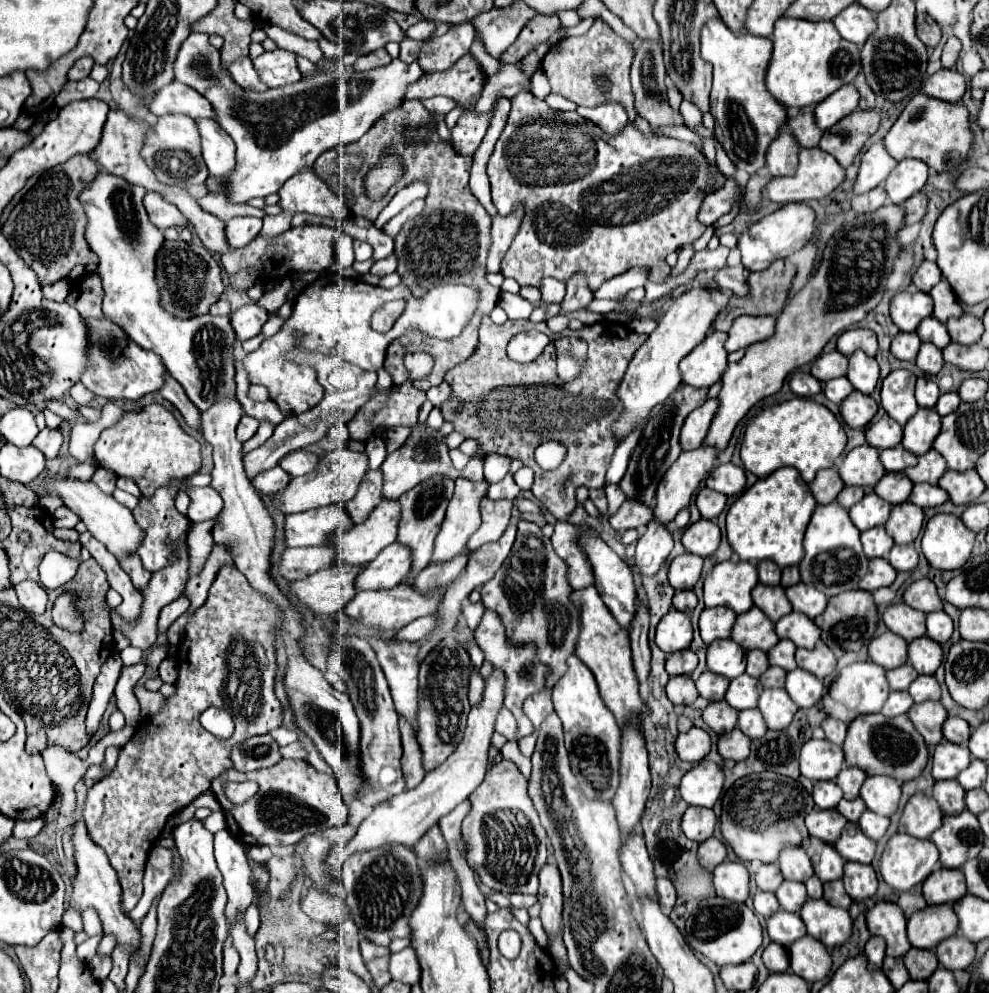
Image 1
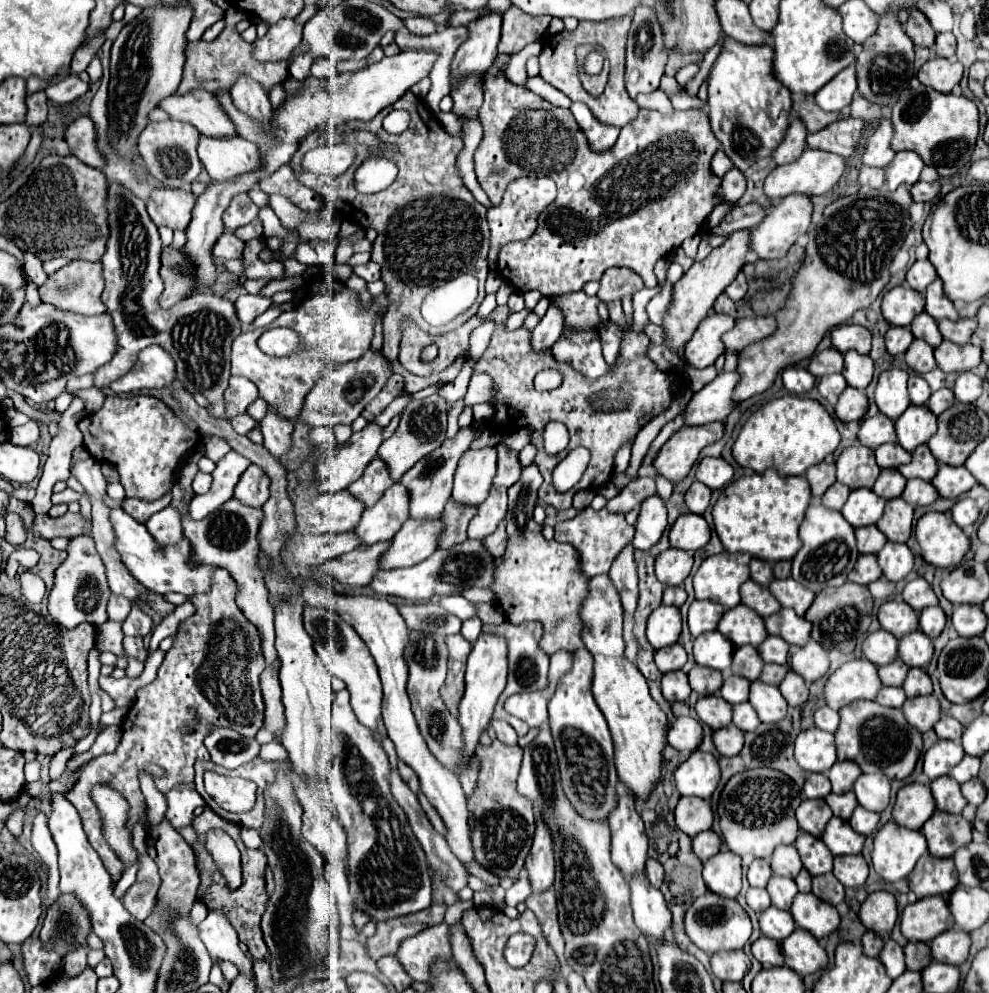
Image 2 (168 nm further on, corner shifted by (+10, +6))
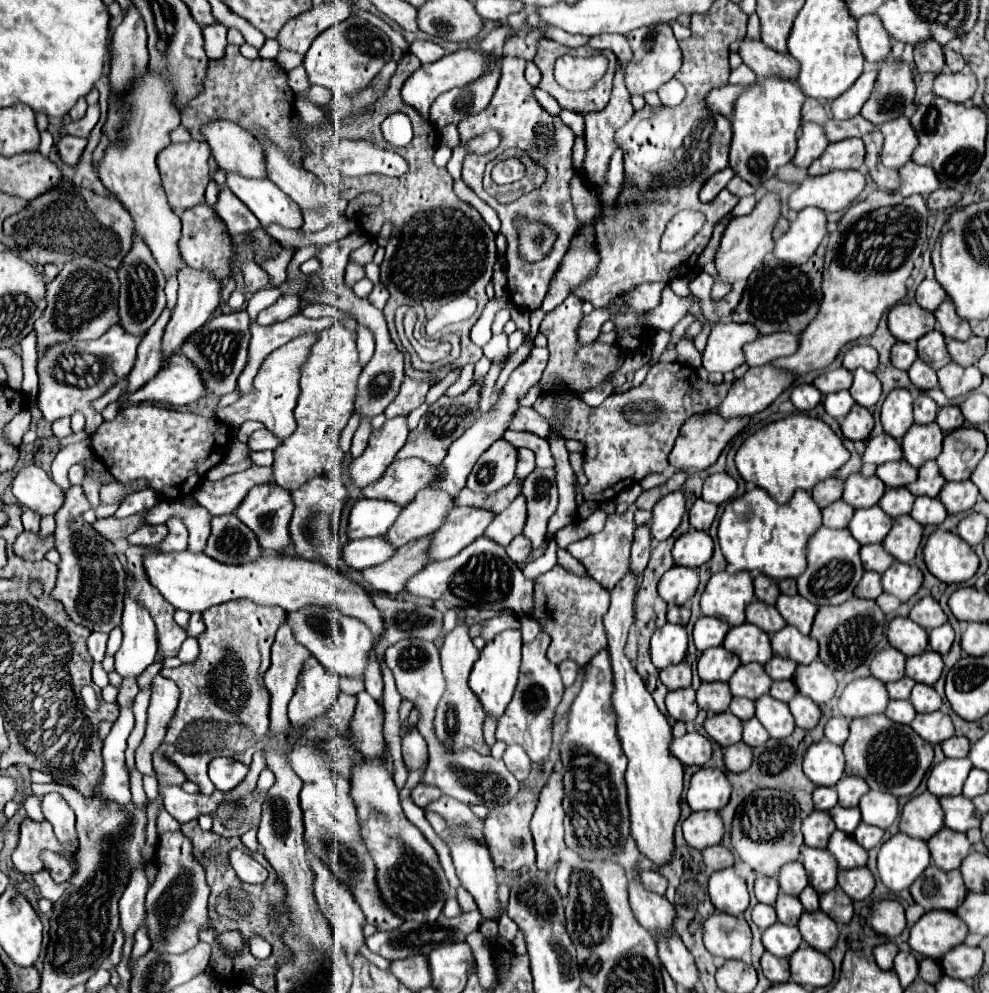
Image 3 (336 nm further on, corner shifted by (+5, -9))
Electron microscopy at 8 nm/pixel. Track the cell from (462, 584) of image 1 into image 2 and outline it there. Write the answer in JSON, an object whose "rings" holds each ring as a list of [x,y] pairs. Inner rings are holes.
{"rings":[[[501,521],[501,523],[497,525],[495,533],[491,533],[489,537],[483,539],[483,545],[485,545],[485,549],[491,553],[491,557],[499,559],[501,553],[505,551],[505,541],[507,541],[507,533],[505,533],[505,523]]]}

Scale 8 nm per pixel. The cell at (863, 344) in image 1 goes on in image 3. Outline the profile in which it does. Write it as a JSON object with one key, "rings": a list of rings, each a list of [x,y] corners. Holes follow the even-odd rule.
{"rings":[[[854,346],[844,354],[844,366],[854,372],[856,368],[864,368],[868,372],[874,372],[878,366],[878,352],[870,346]]]}

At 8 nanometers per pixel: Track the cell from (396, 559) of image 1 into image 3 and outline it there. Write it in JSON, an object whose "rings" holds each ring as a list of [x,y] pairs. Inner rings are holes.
{"rings":[[[474,506],[452,508],[446,524],[434,532],[430,546],[430,562],[446,560],[472,544],[474,538],[484,534],[486,526],[494,520],[494,516],[496,514],[490,510]]]}

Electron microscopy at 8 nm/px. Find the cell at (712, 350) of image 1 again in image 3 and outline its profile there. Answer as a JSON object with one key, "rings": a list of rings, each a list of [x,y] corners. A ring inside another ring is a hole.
{"rings":[[[718,322],[712,326],[708,336],[708,346],[702,356],[702,366],[708,372],[730,372],[746,362],[742,346],[756,340],[758,330],[754,324],[738,322]]]}

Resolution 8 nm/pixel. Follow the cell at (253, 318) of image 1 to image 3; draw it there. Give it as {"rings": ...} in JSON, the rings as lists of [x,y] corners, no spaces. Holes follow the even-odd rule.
{"rings":[[[282,294],[272,306],[264,308],[258,314],[258,324],[274,324],[274,322],[282,322],[288,320],[290,316],[294,316],[300,310],[300,296],[288,296]]]}

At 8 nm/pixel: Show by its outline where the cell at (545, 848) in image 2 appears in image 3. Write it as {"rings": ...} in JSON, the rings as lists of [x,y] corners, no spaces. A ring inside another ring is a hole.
{"rings":[[[554,768],[548,782],[540,790],[536,812],[530,822],[530,830],[536,844],[536,856],[538,856],[538,868],[552,872],[556,862],[560,860],[560,852],[566,850],[564,844],[564,810],[562,810],[562,798],[564,798],[564,784],[562,774]]]}

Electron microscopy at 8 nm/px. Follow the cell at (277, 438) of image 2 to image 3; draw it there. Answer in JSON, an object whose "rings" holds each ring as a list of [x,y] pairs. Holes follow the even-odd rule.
{"rings":[[[306,332],[306,334],[300,334],[298,338],[290,340],[288,344],[276,348],[274,352],[270,352],[270,356],[266,356],[266,360],[262,362],[262,366],[252,382],[252,390],[248,394],[244,394],[240,400],[236,400],[234,404],[218,408],[216,416],[222,422],[226,422],[228,426],[240,426],[246,420],[260,420],[260,422],[264,422],[264,426],[270,432],[274,432],[278,438],[286,440],[296,428],[292,410],[294,410],[298,394],[300,394],[300,388],[298,388],[300,368],[304,366],[316,338],[318,338],[316,332]]]}

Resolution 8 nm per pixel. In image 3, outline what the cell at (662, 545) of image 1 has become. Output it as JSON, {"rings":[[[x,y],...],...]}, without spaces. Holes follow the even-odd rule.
{"rings":[[[674,490],[662,496],[662,500],[658,500],[658,504],[652,510],[654,516],[650,522],[654,540],[666,540],[680,526],[680,520],[686,510],[684,504],[686,504],[686,498],[682,490]]]}

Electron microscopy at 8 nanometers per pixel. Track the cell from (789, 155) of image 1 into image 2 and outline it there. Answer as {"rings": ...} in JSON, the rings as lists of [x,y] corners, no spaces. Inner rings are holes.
{"rings":[[[793,117],[789,121],[787,133],[783,137],[783,141],[773,149],[771,157],[777,165],[785,165],[785,163],[793,163],[797,157],[801,157],[803,149],[805,149],[805,127],[801,125],[801,121],[797,121],[797,117]]]}

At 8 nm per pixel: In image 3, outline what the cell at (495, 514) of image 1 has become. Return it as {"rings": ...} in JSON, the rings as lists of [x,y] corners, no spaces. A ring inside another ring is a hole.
{"rings":[[[520,494],[506,510],[502,510],[496,516],[494,522],[490,522],[484,534],[494,538],[502,546],[508,546],[512,538],[522,534],[524,524],[526,524],[526,498],[524,494]]]}

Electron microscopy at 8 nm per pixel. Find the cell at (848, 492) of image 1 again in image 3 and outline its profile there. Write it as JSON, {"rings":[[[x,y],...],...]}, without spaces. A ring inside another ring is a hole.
{"rings":[[[836,500],[834,504],[830,504],[822,510],[824,526],[828,526],[828,528],[846,528],[852,514],[854,514],[854,508],[850,508],[850,504],[846,504],[844,500]]]}

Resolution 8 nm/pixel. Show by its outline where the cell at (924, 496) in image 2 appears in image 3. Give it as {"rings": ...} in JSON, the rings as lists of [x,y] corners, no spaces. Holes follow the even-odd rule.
{"rings":[[[918,496],[910,516],[922,526],[926,526],[926,524],[942,524],[948,512],[940,500],[926,500],[926,496]]]}

